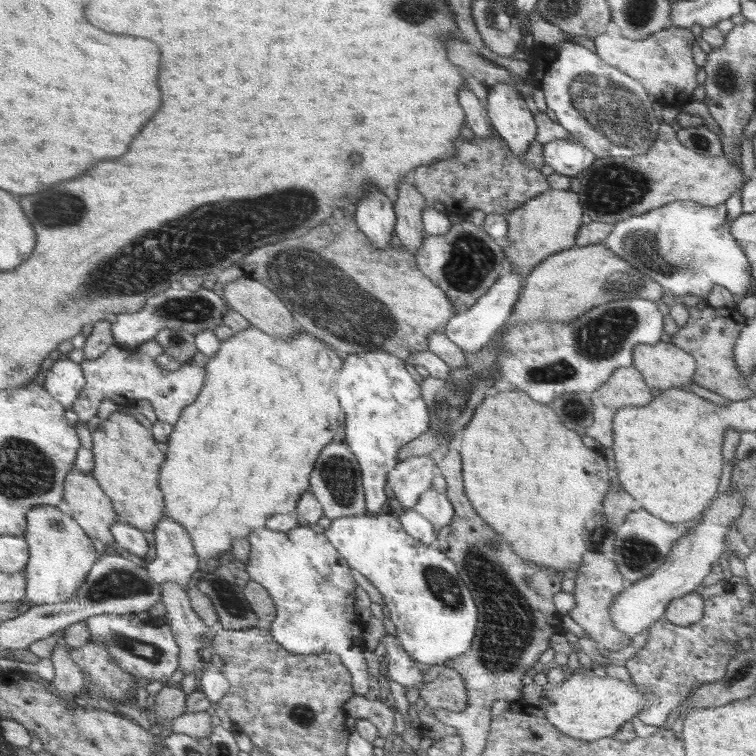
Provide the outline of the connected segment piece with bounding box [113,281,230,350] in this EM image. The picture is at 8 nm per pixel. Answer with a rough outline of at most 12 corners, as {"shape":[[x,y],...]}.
{"shape":[[176,281],[146,310],[113,318],[118,347],[136,350],[168,328],[214,331],[230,305]]}

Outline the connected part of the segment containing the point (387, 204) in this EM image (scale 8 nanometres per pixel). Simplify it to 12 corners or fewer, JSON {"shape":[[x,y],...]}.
{"shape":[[374,188],[365,190],[354,216],[372,246],[385,250],[398,216]]}

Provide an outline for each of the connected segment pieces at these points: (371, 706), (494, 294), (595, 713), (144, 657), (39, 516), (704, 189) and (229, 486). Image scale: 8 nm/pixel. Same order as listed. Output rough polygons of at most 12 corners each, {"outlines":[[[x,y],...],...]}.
{"outlines":[[[355,695],[344,710],[370,721],[379,738],[395,730],[395,712],[382,699]],[[509,269],[445,336],[480,352],[509,320],[522,276]],[[570,672],[540,710],[587,742],[613,737],[657,702],[632,680]],[[137,613],[86,621],[121,668],[168,684],[180,650],[170,622]],[[58,506],[28,513],[24,600],[72,600],[99,561]],[[664,123],[635,157],[579,176],[587,221],[615,225],[675,201],[717,206],[746,186]],[[306,332],[221,341],[168,443],[199,560],[295,512],[342,360]]]}

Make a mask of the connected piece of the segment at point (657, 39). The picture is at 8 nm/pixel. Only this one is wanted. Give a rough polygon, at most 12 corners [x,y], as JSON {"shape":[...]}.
{"shape":[[697,32],[600,34],[596,54],[663,103],[694,99]]}

